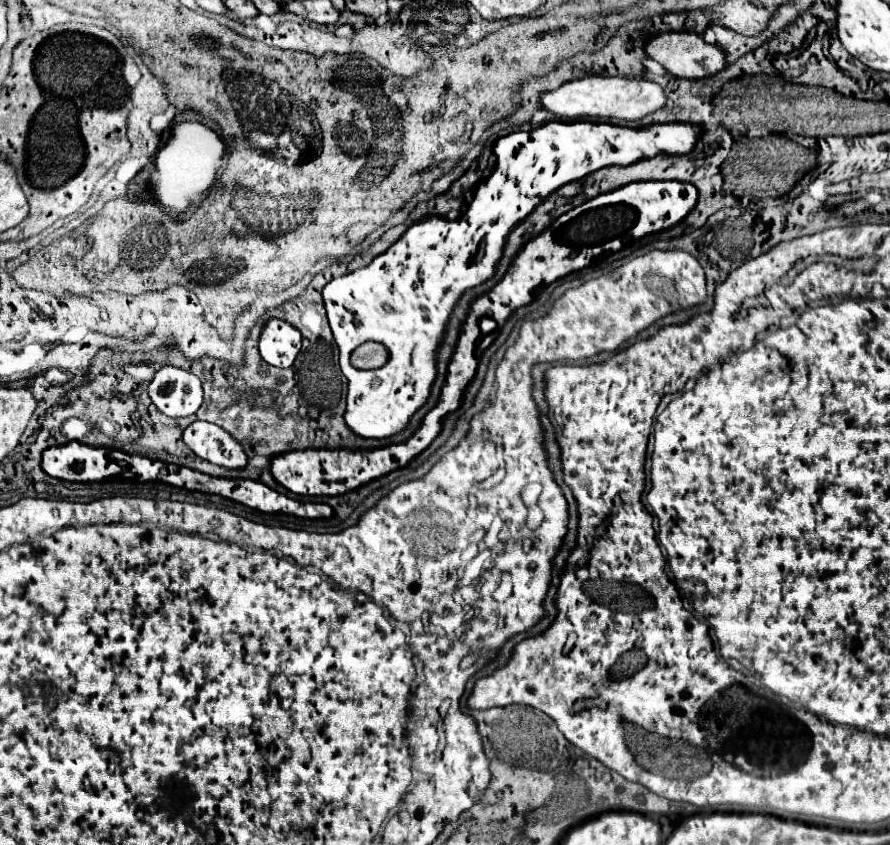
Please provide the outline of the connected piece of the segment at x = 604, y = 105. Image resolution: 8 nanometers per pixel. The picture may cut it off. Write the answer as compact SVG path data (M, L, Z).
M590 75L590 77L578 79L578 81L568 81L556 91L542 93L540 101L548 111L570 117L570 119L584 119L584 117L602 119L602 117L606 117L610 121L614 121L614 119L638 121L638 119L646 117L648 113L662 109L666 105L666 95L658 83L648 81L644 77L636 79L636 77Z

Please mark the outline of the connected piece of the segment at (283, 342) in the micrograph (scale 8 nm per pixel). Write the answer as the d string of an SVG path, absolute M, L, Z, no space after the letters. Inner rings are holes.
M272 319L266 323L260 337L260 355L274 367L290 367L300 351L298 335L272 333Z

